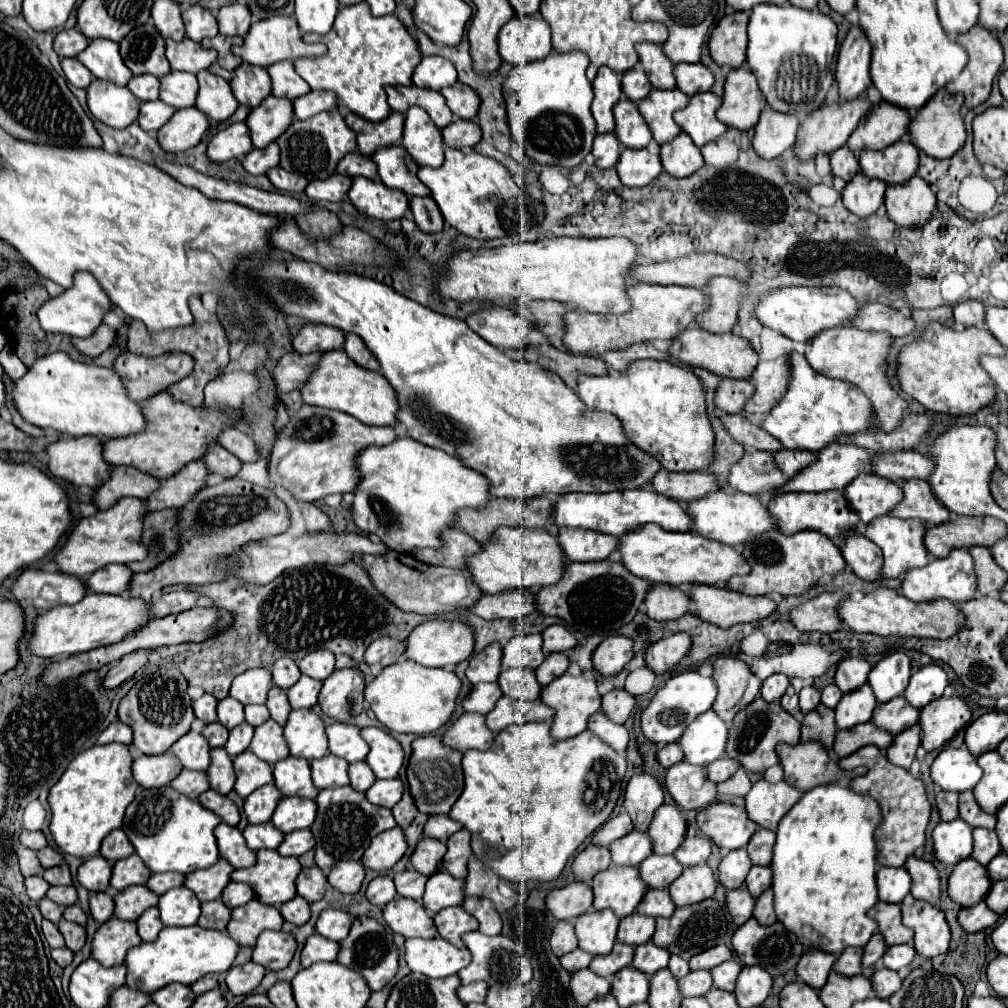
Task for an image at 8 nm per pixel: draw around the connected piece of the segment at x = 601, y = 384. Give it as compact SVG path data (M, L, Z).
M636 360L624 372L610 370L604 376L578 376L576 394L588 410L614 414L626 438L654 456L672 472L706 470L714 456L714 432L706 416L700 380L686 368L658 360Z

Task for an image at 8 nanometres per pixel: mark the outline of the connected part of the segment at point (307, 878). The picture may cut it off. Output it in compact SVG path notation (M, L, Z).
M318 866L304 868L300 872L298 880L296 880L296 892L298 892L298 896L306 898L308 902L322 900L324 892L326 892L326 886L328 886L326 874Z

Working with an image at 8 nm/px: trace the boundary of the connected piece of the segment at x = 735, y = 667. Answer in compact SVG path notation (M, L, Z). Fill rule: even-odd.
M720 656L714 662L712 678L718 686L718 698L712 710L718 712L724 722L732 722L732 718L758 696L762 686L748 664L734 656Z

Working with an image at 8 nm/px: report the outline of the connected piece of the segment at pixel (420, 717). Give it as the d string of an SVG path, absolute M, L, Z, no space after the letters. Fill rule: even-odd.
M400 660L392 666L386 666L368 686L366 702L376 718L394 732L412 732L412 734L430 734L444 726L454 708L460 692L460 678L454 670L448 668L426 668L412 660Z

